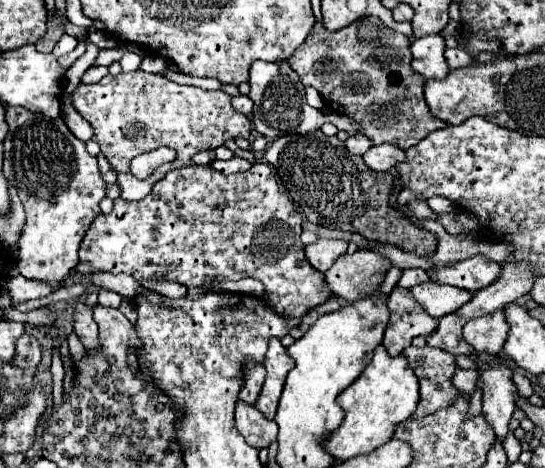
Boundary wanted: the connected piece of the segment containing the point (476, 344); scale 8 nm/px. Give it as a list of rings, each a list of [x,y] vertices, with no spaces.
[[[496,310],[488,316],[472,318],[464,326],[464,340],[472,344],[474,352],[490,352],[500,354],[502,344],[506,342],[508,334],[508,322],[504,316],[504,310]]]

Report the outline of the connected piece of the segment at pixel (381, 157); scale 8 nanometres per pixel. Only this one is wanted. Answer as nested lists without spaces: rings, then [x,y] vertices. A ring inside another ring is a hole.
[[[380,144],[380,146],[370,148],[364,154],[364,162],[368,164],[368,168],[372,168],[376,172],[388,172],[404,160],[406,160],[406,154],[396,144]]]

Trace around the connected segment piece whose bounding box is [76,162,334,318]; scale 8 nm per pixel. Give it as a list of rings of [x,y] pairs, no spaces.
[[[252,164],[250,170],[230,176],[212,166],[188,166],[168,172],[140,202],[116,198],[110,214],[96,216],[82,240],[76,272],[82,276],[92,272],[124,272],[136,280],[172,280],[182,286],[200,286],[206,280],[220,282],[250,276],[266,286],[264,300],[274,312],[288,318],[300,318],[308,308],[314,308],[326,298],[334,298],[332,292],[328,292],[328,284],[324,284],[324,274],[314,270],[304,256],[300,224],[302,214],[280,190],[268,164]]]

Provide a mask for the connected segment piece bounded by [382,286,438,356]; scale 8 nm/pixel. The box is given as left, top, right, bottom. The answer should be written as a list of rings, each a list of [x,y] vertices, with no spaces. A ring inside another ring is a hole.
[[[396,286],[388,296],[388,312],[390,320],[382,344],[390,356],[402,354],[402,350],[410,346],[416,336],[428,336],[438,324],[436,318],[428,316],[428,312],[424,312],[424,308],[412,300],[408,288],[400,286]]]

